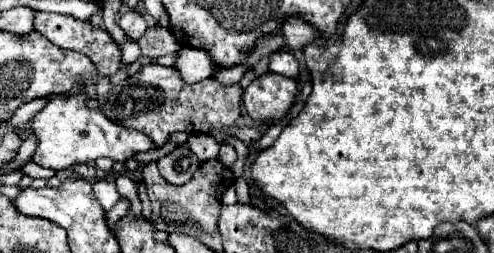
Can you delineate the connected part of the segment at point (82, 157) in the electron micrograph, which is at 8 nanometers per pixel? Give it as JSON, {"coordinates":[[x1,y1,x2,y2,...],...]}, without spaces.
{"coordinates":[[86,94,52,96,48,106,30,120,26,132,34,132,38,136,38,150,34,152,32,162,42,168,64,170,74,164,94,164,100,156,112,158,114,162,126,162,138,152,156,148,156,144,152,144,152,140,148,140,148,136,144,136,142,132,112,124,108,118,102,116,100,110,88,110,86,100]]}

